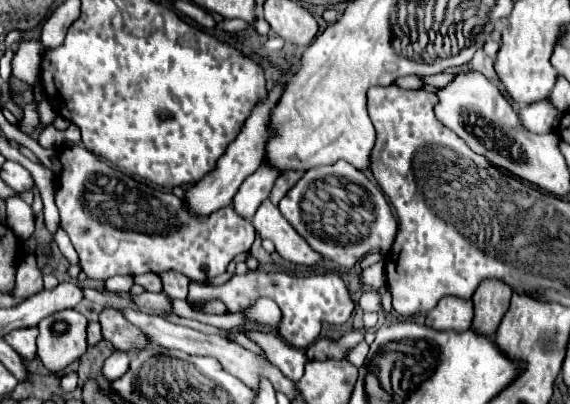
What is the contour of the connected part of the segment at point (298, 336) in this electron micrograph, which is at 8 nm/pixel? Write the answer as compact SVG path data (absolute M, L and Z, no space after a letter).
M249 270L247 274L235 274L228 282L220 286L205 286L201 282L189 284L189 296L187 302L193 306L197 302L207 302L212 299L220 299L228 308L230 314L241 312L255 304L259 298L271 298L281 308L281 322L277 326L279 336L293 348L305 350L321 332L321 324L343 324L349 320L353 312L353 300L349 294L347 284L339 274L325 272L325 274L313 274L313 276L287 276L283 272L265 272L265 270Z

